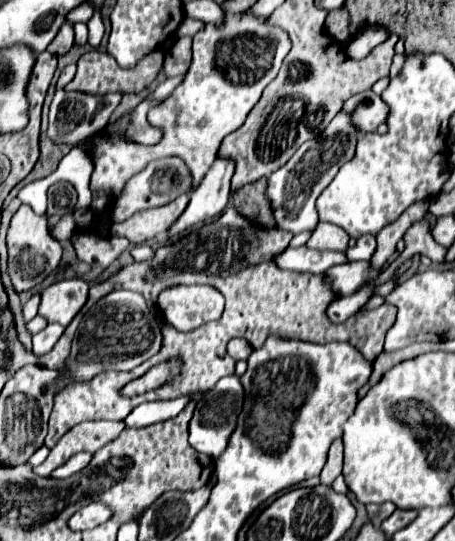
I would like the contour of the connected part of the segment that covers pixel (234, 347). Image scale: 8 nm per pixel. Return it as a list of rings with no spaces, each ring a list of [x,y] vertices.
[[[232,339],[228,343],[228,353],[230,353],[232,359],[240,361],[240,359],[246,359],[252,353],[252,347],[244,339]]]

